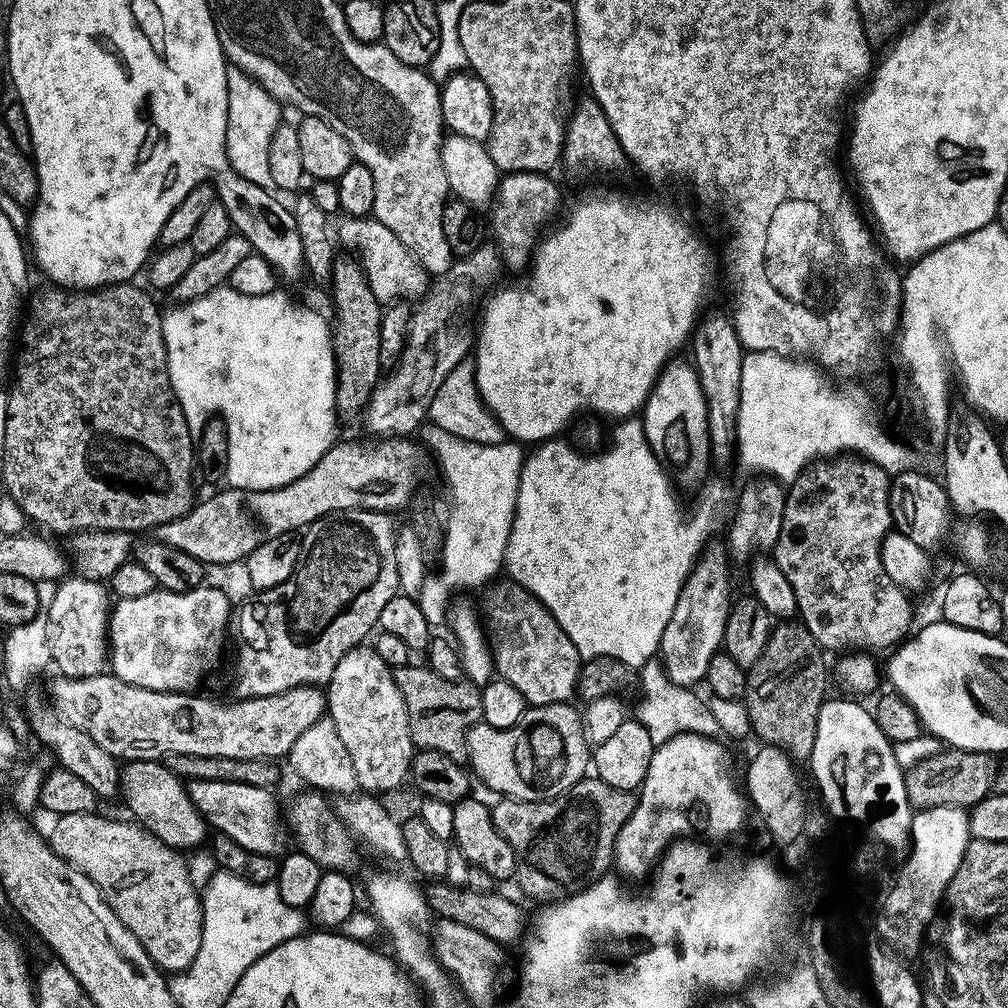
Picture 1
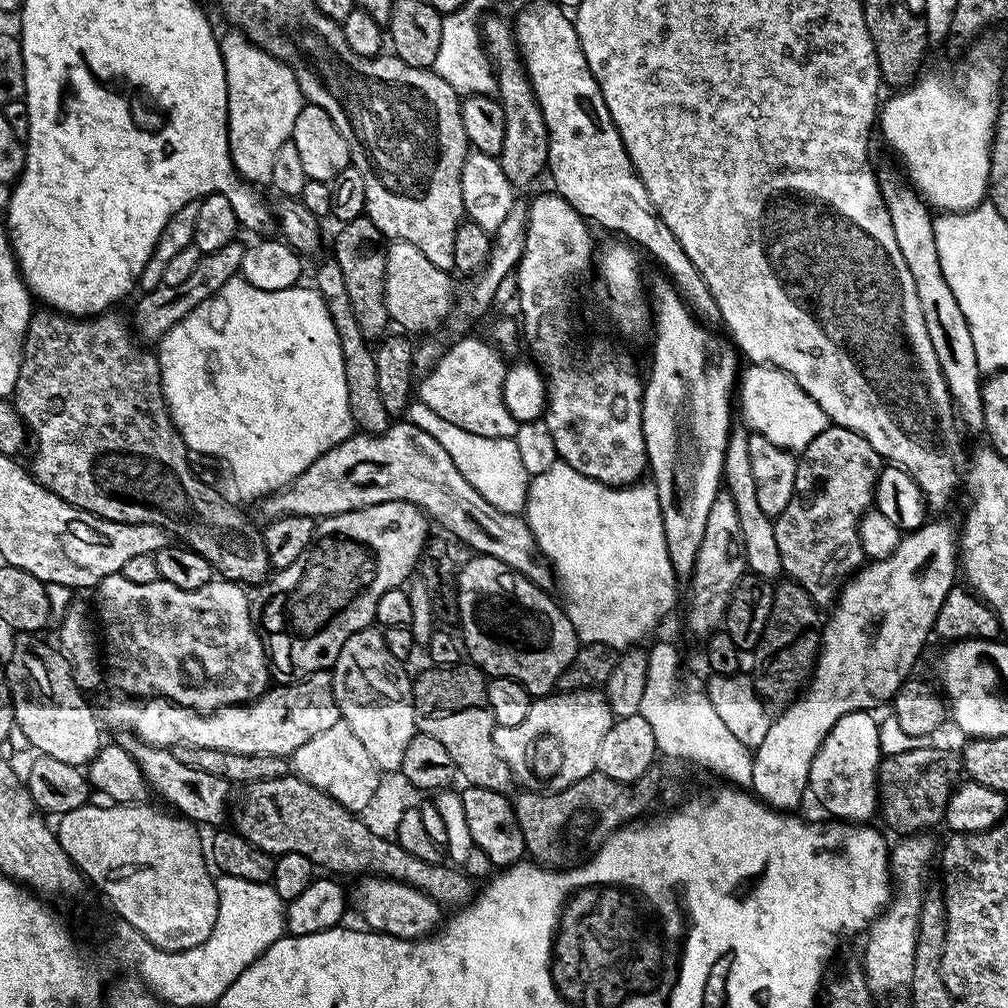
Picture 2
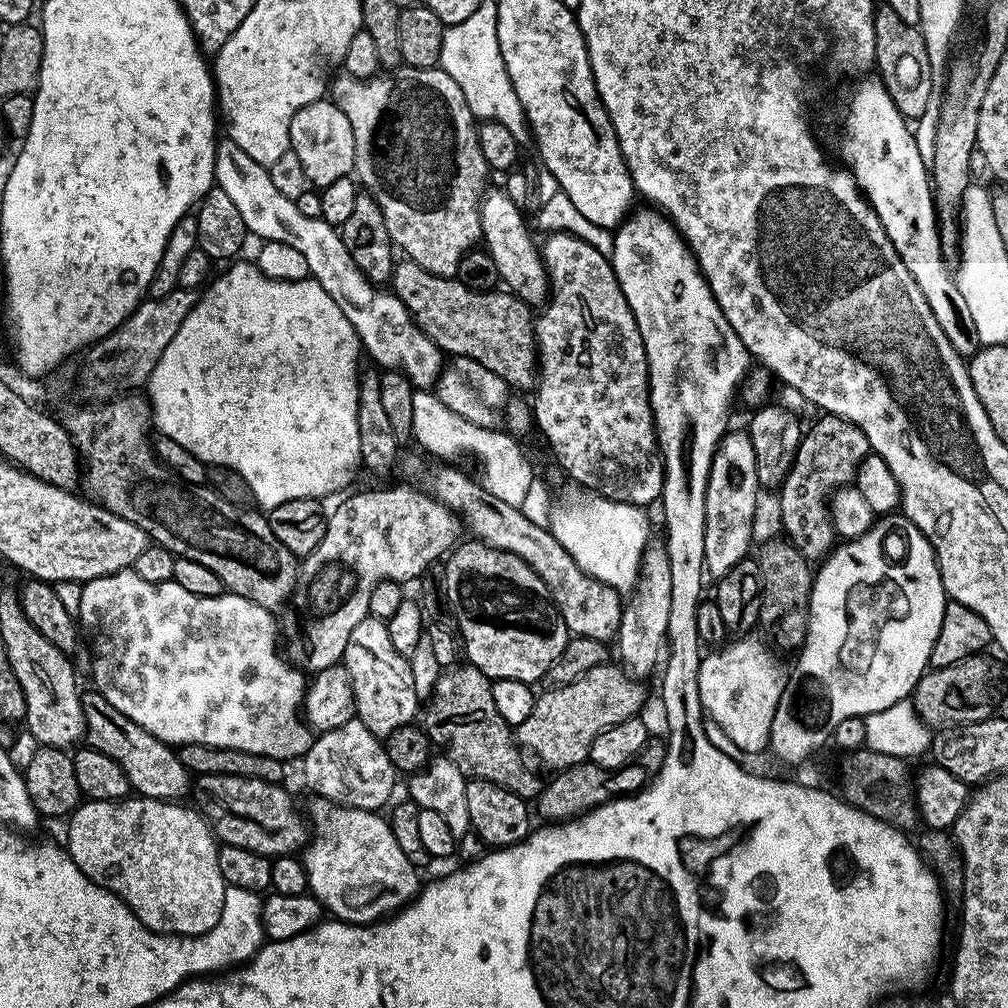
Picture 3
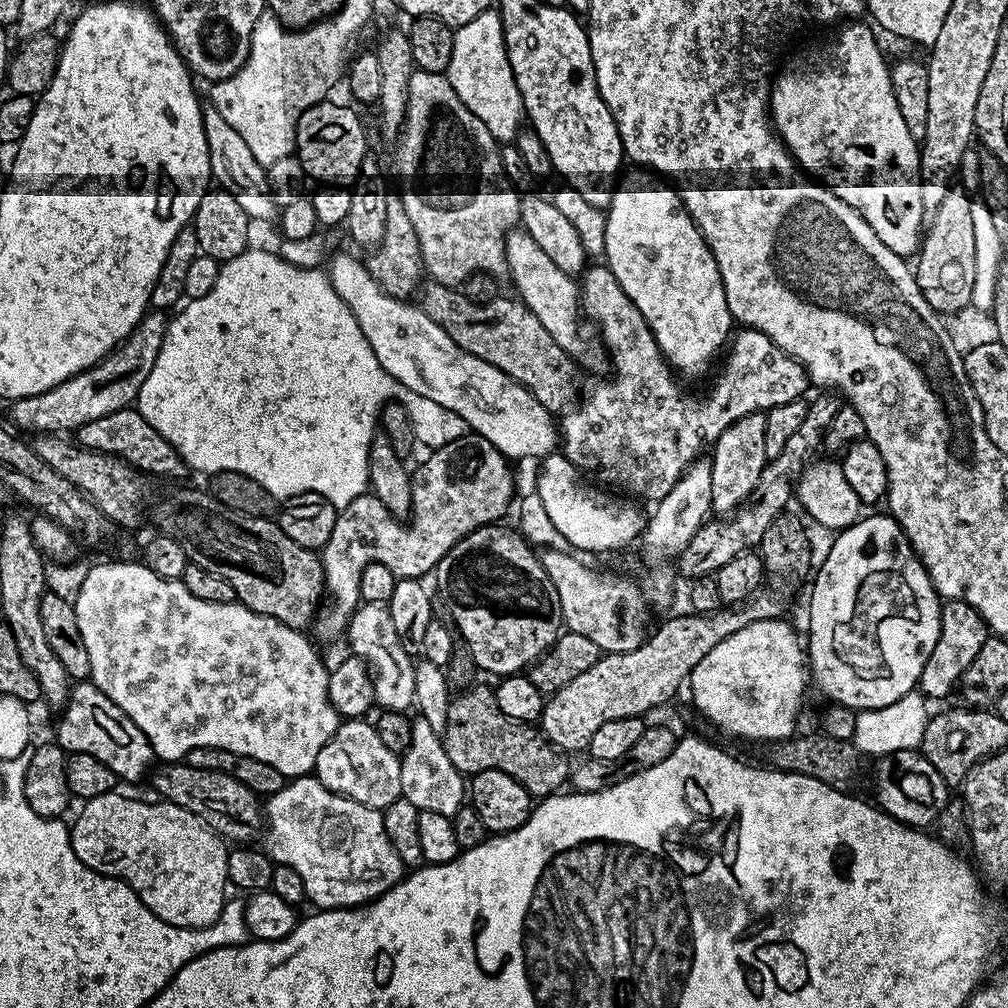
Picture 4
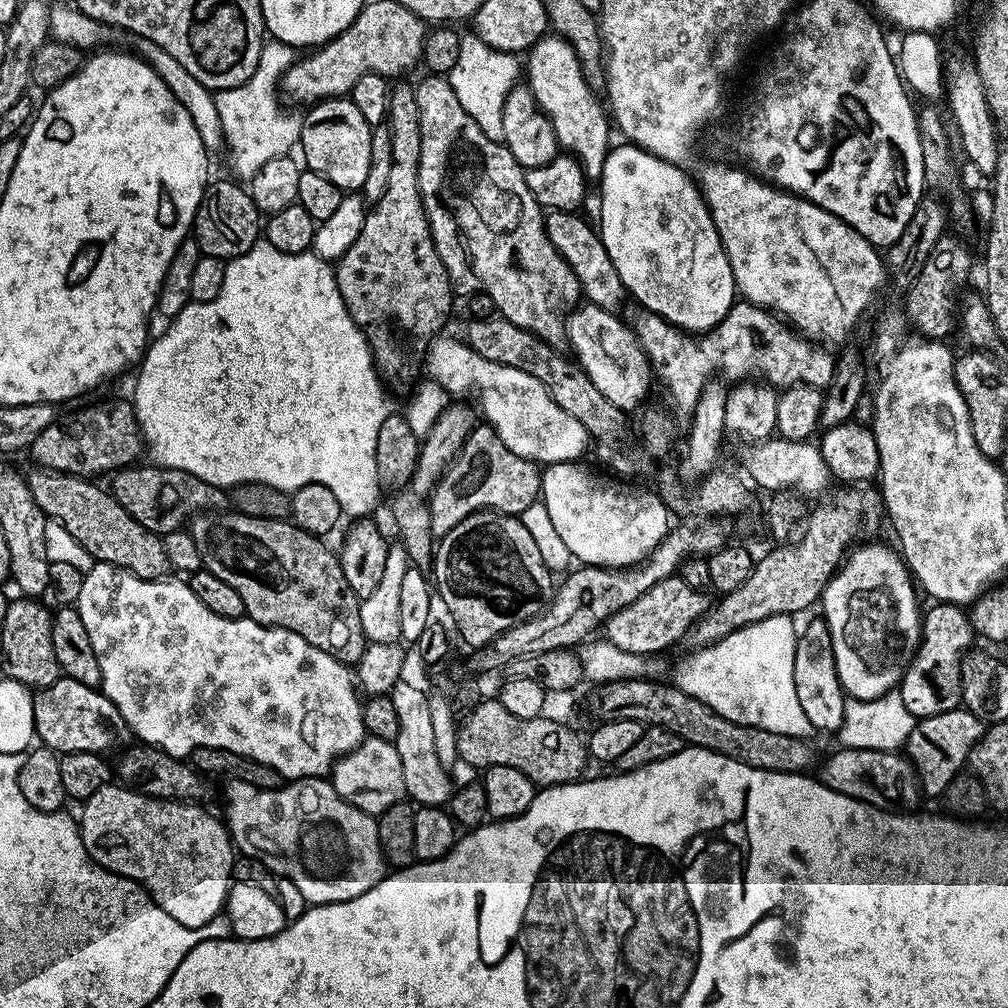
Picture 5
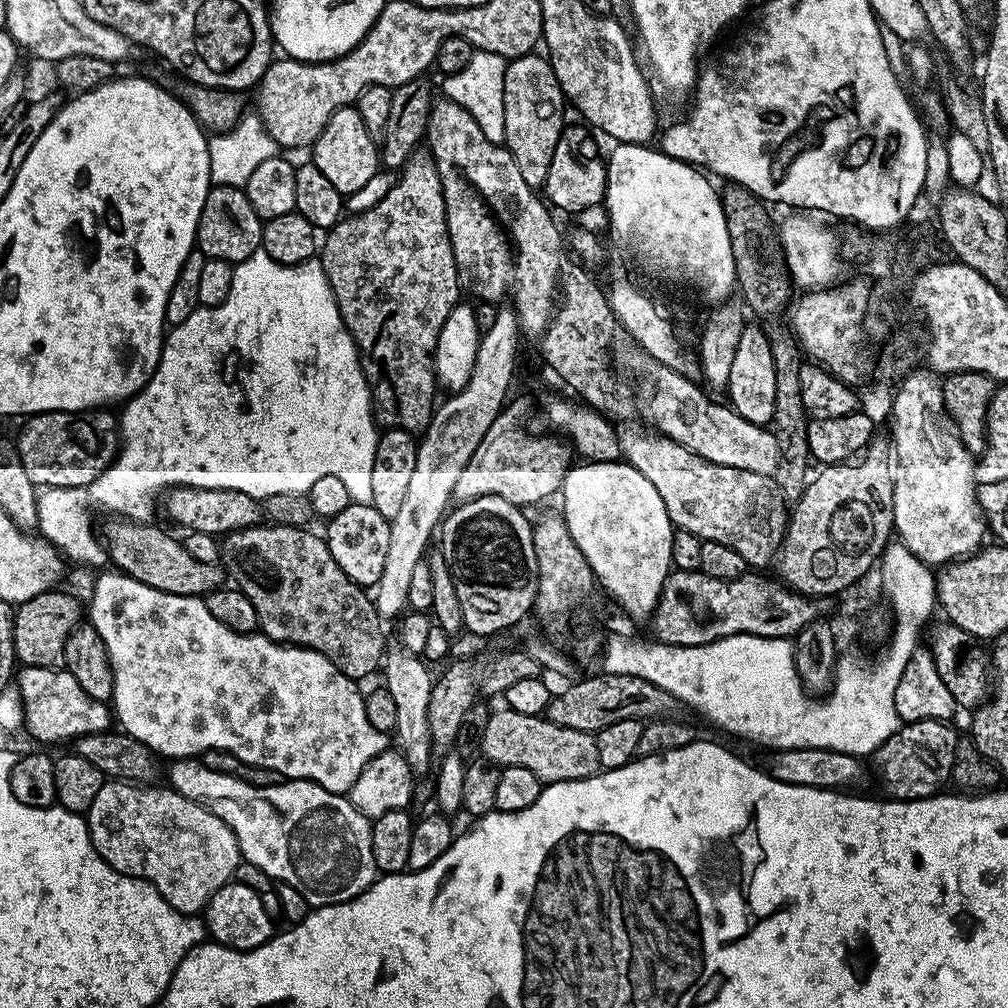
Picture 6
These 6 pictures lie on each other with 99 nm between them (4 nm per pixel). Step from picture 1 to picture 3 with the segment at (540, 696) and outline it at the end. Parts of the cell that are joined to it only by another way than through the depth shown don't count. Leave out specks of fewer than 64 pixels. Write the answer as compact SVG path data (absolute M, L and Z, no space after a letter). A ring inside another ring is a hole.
M475 538L457 543L443 561L446 598L452 607L452 615L458 618L458 636L467 663L473 664L491 681L514 678L518 682L535 685L568 648L570 633L560 616L546 582L522 558L500 550Z

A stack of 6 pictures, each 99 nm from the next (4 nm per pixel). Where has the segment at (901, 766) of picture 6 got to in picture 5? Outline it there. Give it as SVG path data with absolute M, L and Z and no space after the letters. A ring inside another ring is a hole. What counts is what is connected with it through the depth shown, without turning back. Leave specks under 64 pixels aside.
M963 706L946 710L946 714L917 719L902 748L914 766L925 797L943 797L951 780L965 771L970 750L974 750L974 746L984 736L985 731L984 721L979 720L973 712Z

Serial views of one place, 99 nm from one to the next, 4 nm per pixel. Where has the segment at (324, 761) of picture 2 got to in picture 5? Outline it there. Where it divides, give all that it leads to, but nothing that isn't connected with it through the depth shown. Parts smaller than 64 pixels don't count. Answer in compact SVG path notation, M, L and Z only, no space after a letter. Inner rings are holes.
M368 736L354 750L340 757L332 765L330 783L339 796L350 806L362 810L367 816L376 818L390 806L405 799L402 778L402 763L395 743L382 738Z

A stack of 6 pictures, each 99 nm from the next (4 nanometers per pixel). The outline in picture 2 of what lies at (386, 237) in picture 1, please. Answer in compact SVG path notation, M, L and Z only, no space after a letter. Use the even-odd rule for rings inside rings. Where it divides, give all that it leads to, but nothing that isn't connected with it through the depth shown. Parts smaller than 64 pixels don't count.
M393 240L386 248L386 274L384 275L384 293L388 319L393 325L401 324L403 331L432 332L443 320L449 319L454 307L453 277L434 266L418 246L410 242Z

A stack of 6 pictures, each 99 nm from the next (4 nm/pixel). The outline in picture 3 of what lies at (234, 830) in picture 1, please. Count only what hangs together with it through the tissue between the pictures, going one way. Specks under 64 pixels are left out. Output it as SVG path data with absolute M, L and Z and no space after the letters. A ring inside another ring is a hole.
M85 691L82 696L84 706L84 731L87 747L114 758L126 774L133 793L150 800L179 801L190 792L190 773L182 766L179 755L169 745L162 743L154 734L142 730L138 722L130 722L122 710L114 710L101 692Z

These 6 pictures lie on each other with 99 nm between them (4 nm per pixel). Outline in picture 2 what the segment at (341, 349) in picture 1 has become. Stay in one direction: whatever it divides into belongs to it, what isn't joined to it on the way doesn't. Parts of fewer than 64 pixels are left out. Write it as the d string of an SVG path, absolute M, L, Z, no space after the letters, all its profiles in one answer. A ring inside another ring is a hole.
M367 215L340 224L338 230L340 233L337 234L332 248L336 251L334 259L345 279L350 306L353 307L354 316L365 338L369 342L379 341L390 328L386 310L386 294L384 293L386 238L380 233L378 226L374 226L374 222L368 219Z

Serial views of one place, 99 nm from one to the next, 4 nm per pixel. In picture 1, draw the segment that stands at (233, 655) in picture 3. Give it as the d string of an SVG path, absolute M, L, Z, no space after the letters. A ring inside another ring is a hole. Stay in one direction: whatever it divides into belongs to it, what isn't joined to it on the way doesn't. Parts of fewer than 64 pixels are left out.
M208 587L189 592L157 590L139 598L116 600L107 628L111 675L146 690L191 693L199 689L212 651L223 646L224 631L230 628L227 594Z

